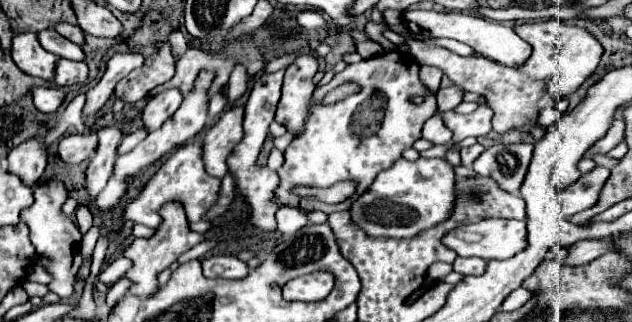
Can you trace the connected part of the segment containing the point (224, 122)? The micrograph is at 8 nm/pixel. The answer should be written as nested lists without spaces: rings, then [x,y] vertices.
[[[243,105],[227,107],[203,137],[203,161],[209,175],[227,175],[227,155],[243,139]]]

